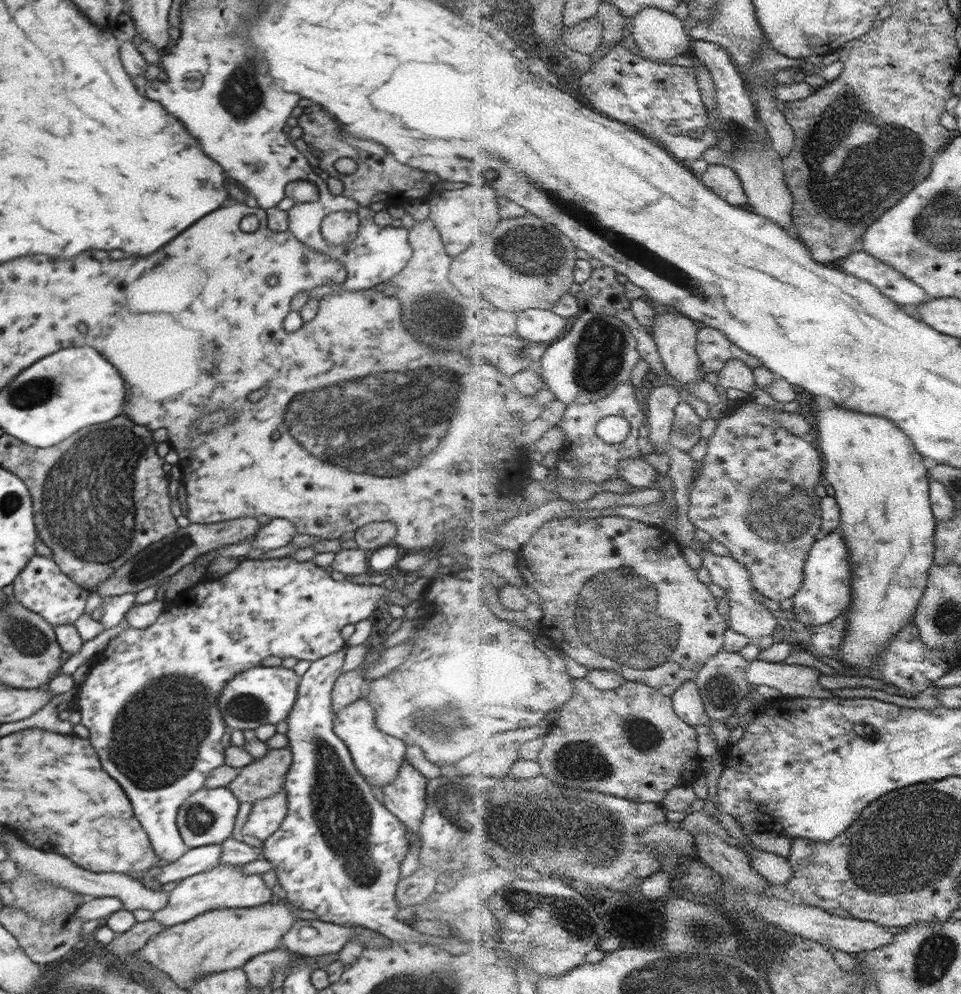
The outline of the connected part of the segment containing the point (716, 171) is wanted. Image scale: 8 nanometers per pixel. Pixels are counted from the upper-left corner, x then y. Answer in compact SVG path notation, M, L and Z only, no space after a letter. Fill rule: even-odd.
M709 165L702 175L702 180L720 196L731 201L733 205L750 202L743 180L732 165Z

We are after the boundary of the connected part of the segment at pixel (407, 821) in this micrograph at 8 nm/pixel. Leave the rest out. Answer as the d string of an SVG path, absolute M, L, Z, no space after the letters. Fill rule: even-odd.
M402 761L399 769L398 778L375 791L375 795L404 823L405 832L408 830L412 836L416 836L414 845L420 848L419 826L426 808L428 780L410 762Z

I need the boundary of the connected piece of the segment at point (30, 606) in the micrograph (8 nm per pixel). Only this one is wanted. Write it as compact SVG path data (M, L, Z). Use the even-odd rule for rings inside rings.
M34 556L24 572L14 580L13 597L20 601L28 610L39 614L53 627L59 624L75 624L82 614L90 592L75 583L67 573L55 563L54 559Z

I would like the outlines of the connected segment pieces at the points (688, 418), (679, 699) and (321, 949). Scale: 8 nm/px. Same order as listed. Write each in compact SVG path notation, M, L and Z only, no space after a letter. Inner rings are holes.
M682 401L677 408L670 442L682 450L690 451L702 440L704 419L690 401Z
M697 678L681 686L673 699L675 700L676 713L679 713L679 716L690 725L697 728L708 718L705 700Z
M306 915L299 918L281 938L281 948L306 959L311 959L320 955L339 953L350 939L360 941L364 949L381 949L393 943L387 936L369 928L351 928L350 926L332 924L331 922L322 922L318 918Z

